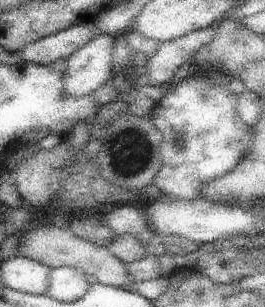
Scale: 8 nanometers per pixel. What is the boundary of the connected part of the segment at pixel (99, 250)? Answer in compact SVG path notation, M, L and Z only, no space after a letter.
M48 223L45 226L27 230L19 242L19 255L46 264L52 269L59 266L73 267L82 270L85 274L93 275L101 284L135 290L136 285L133 285L133 278L127 268L128 264L123 264L110 249L75 236L73 232L69 232L69 229L57 227L55 224Z

